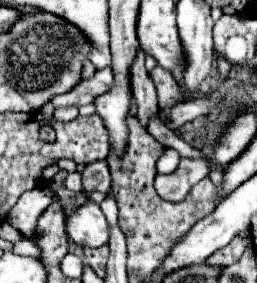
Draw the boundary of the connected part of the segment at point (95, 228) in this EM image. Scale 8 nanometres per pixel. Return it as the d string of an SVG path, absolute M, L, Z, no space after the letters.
M85 202L65 218L67 236L81 248L99 248L109 242L109 226L95 202Z

